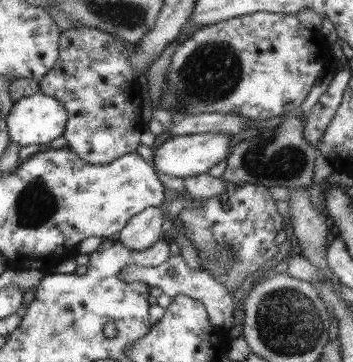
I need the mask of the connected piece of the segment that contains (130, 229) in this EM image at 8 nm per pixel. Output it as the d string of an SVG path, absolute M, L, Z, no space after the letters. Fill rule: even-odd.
M146 208L132 216L124 230L116 234L116 240L128 250L146 250L152 244L164 240L162 236L162 208Z

